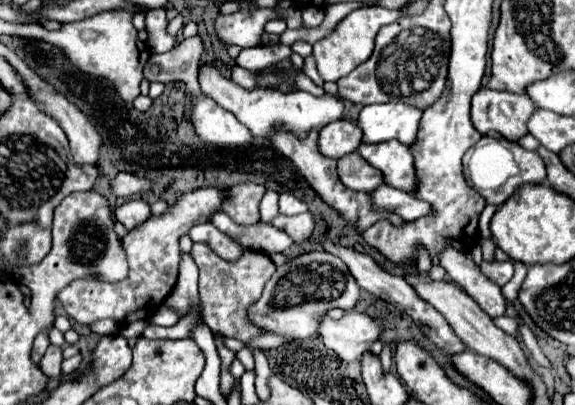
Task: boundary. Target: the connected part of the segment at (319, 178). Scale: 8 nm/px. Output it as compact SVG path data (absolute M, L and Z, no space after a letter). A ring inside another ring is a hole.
M275 130L275 134L271 134L271 144L275 148L279 148L279 152L283 152L289 160L293 160L293 164L301 170L301 174L307 178L307 182L311 184L311 188L333 208L339 210L339 214L351 222L353 226L357 226L357 230L367 230L369 226L373 226L375 222L379 220L389 220L393 226L401 226L401 224L407 224L405 220L401 220L399 216L395 216L393 212L387 212L387 210L375 210L373 208L373 198L371 194L367 192L355 192L355 190L349 190L343 186L343 182L339 180L337 176L337 158L327 158L319 152L319 146L317 146L317 136L319 132L317 130L311 130L303 140L297 138L293 132L283 132L283 130Z

